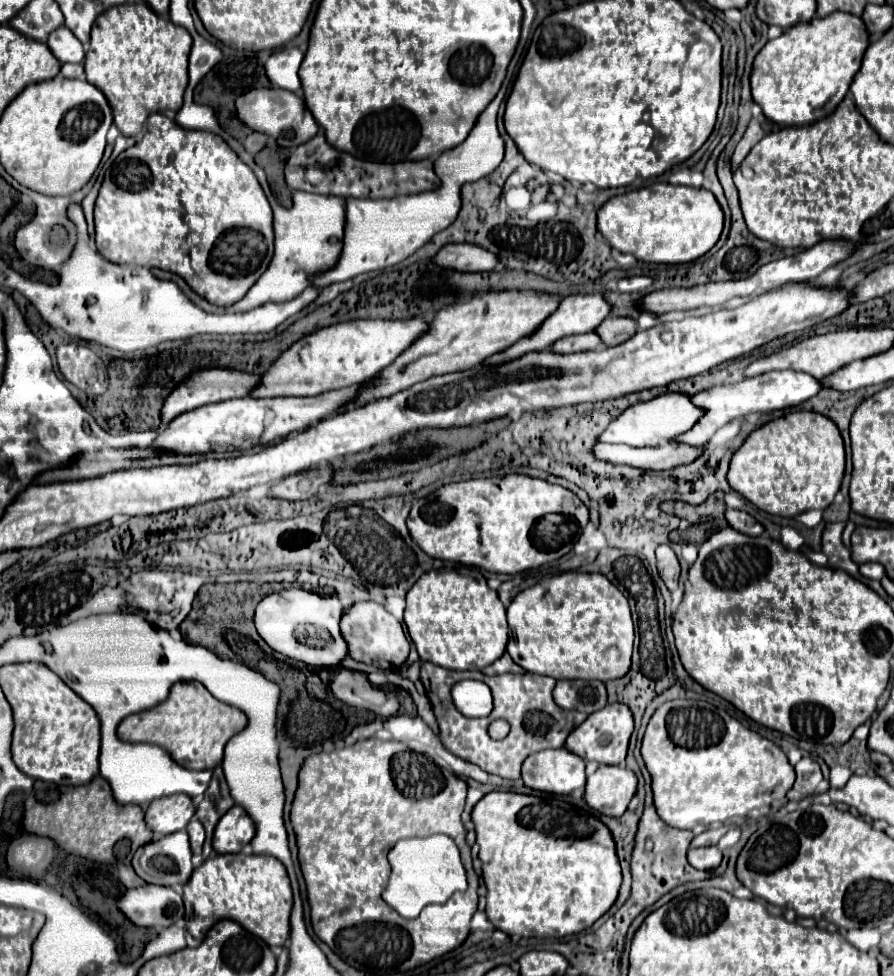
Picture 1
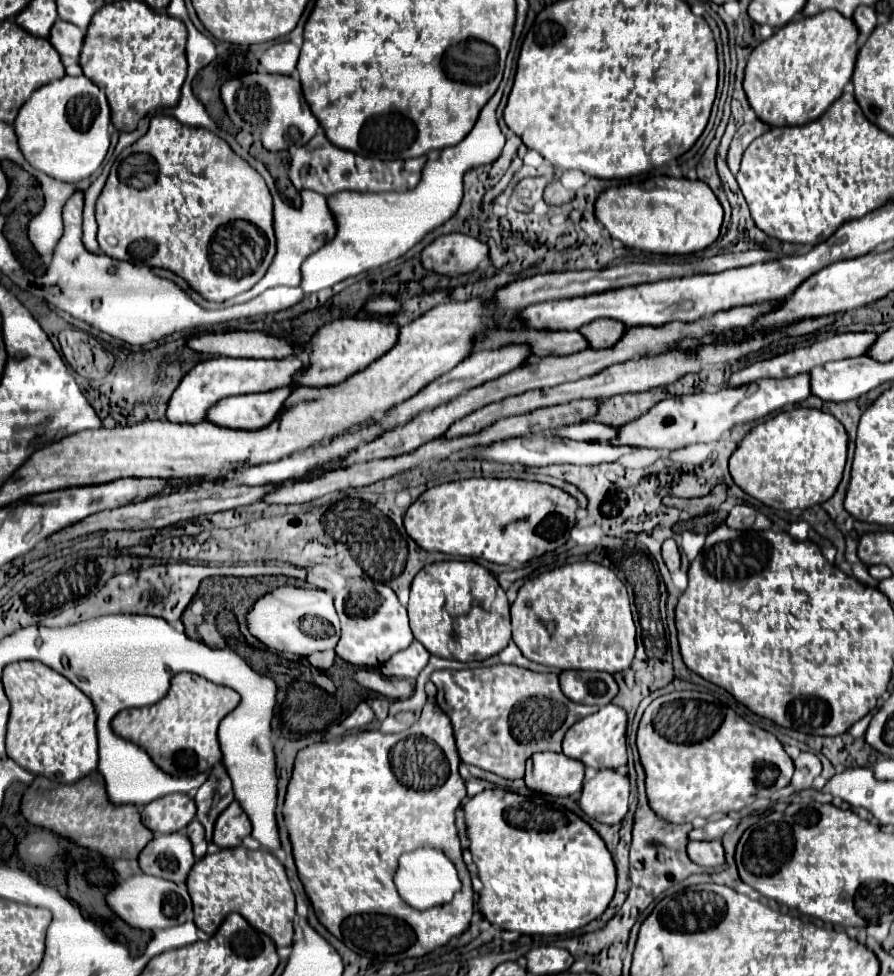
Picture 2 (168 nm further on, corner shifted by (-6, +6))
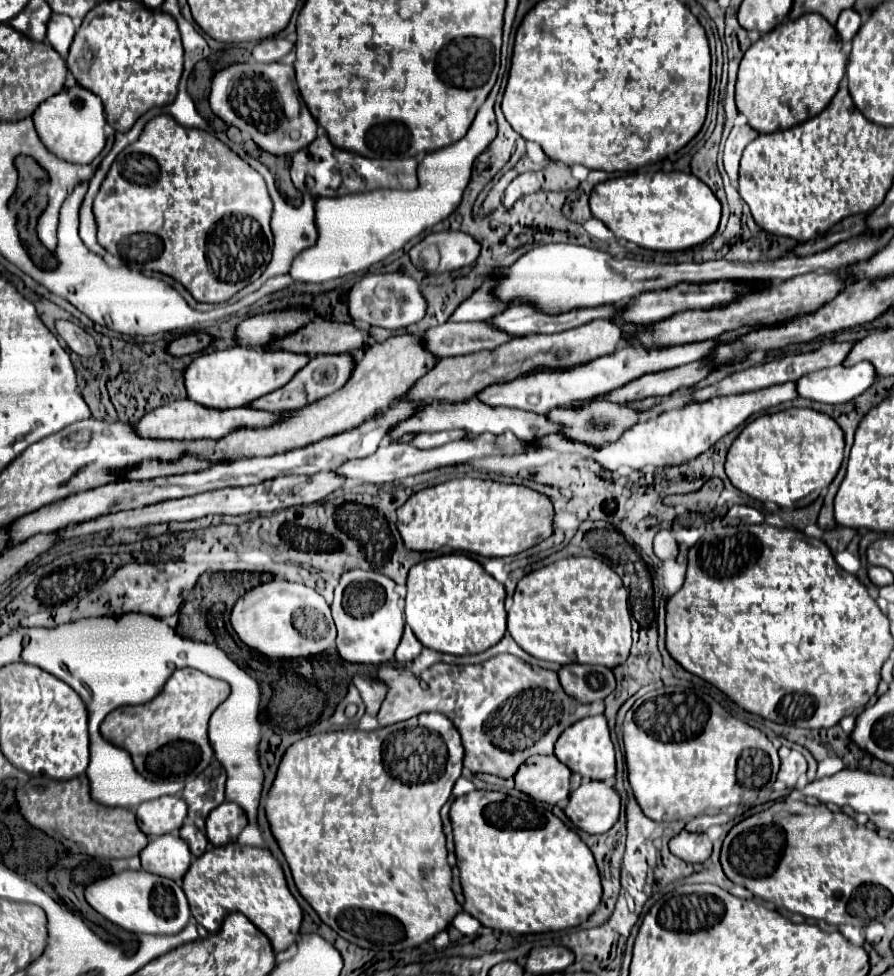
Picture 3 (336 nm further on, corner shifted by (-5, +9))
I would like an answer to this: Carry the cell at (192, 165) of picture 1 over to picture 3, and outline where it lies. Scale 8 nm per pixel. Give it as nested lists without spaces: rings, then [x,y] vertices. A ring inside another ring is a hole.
[[[167,113],[153,117],[145,125],[141,137],[117,155],[117,159],[113,161],[113,165],[111,165],[111,169],[109,169],[109,173],[107,173],[107,177],[99,189],[99,193],[95,195],[93,213],[95,213],[95,221],[97,221],[97,241],[109,255],[117,257],[131,271],[147,271],[149,269],[149,271],[159,271],[159,273],[173,277],[185,289],[189,289],[189,293],[201,303],[225,303],[225,301],[229,301],[237,291],[241,291],[243,287],[253,283],[265,271],[265,255],[267,255],[267,263],[271,261],[271,247],[273,247],[271,229],[269,229],[271,197],[267,193],[263,177],[253,167],[249,167],[237,153],[233,153],[225,143],[221,143],[217,137],[213,137],[211,133],[201,131],[201,129],[181,127]]]

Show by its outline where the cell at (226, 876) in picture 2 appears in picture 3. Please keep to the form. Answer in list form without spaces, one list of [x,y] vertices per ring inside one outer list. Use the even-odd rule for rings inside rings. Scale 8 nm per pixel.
[[[229,843],[205,851],[183,875],[183,891],[189,899],[191,915],[209,933],[221,927],[225,915],[239,911],[267,935],[275,953],[295,943],[301,927],[301,909],[289,893],[283,871],[269,849]]]

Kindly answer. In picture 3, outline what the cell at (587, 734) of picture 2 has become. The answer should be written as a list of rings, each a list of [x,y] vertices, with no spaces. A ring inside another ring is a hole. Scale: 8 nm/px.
[[[603,715],[583,719],[581,723],[575,723],[573,727],[565,729],[565,733],[561,733],[561,739],[557,739],[555,755],[573,773],[579,773],[585,779],[607,781],[615,775],[615,749],[613,749],[613,743],[609,737],[609,727],[607,727],[607,721]]]

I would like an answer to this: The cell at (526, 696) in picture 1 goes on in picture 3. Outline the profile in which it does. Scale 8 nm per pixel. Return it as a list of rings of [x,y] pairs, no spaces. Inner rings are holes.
[[[495,655],[493,659],[479,665],[447,665],[437,663],[423,671],[423,681],[427,688],[420,686],[420,679],[413,676],[408,668],[397,668],[393,665],[381,665],[379,679],[387,685],[387,697],[377,713],[381,727],[411,719],[423,712],[443,713],[451,719],[463,739],[465,747],[465,767],[473,773],[491,773],[497,777],[513,777],[517,767],[531,755],[551,755],[557,737],[573,723],[603,713],[603,703],[583,705],[577,699],[569,697],[555,671],[533,667],[513,655]]]

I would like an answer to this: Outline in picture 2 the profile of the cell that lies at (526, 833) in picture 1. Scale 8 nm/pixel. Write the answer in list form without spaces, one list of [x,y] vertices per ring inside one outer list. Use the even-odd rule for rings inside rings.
[[[504,788],[476,794],[464,812],[470,850],[484,884],[478,904],[490,924],[520,934],[566,934],[604,914],[616,890],[616,866],[600,834],[580,816]]]

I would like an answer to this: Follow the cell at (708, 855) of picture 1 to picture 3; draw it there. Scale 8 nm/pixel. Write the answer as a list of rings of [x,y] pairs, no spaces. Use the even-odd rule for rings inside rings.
[[[683,829],[669,841],[669,849],[687,863],[703,863],[711,855],[711,841],[705,833],[689,833]]]

